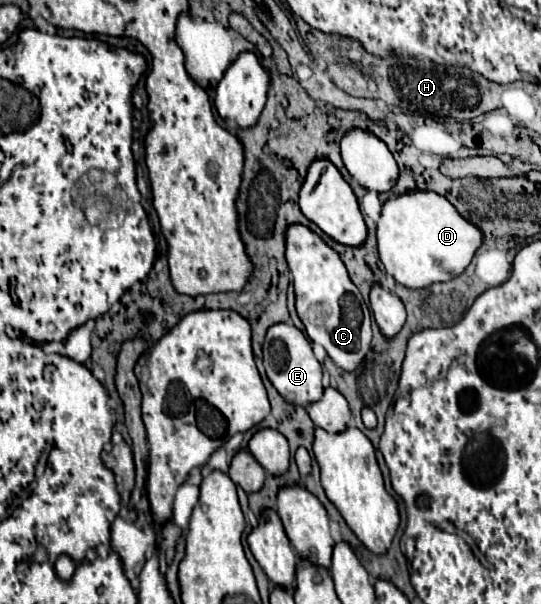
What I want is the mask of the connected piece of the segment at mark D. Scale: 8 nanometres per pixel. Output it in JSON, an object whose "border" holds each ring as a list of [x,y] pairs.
{"border":[[[407,192],[389,198],[383,204],[377,222],[377,240],[387,274],[405,288],[417,290],[459,276],[469,266],[483,236],[479,236],[479,230],[473,224],[467,224],[443,196],[435,192]]]}

